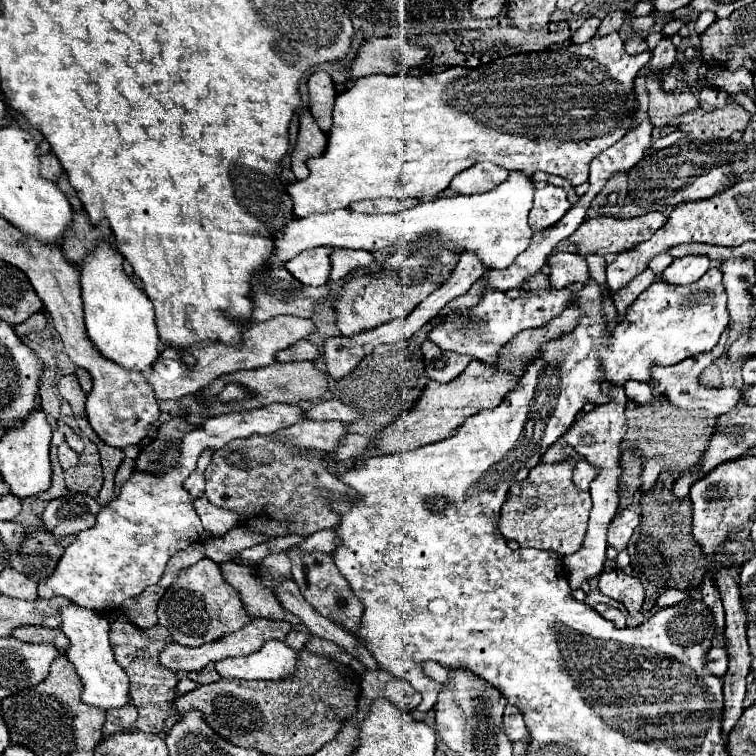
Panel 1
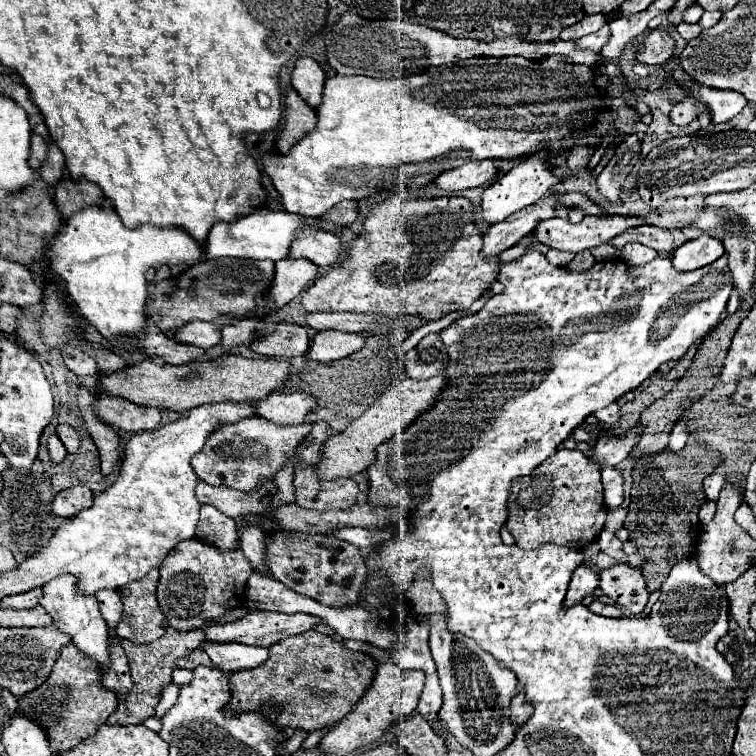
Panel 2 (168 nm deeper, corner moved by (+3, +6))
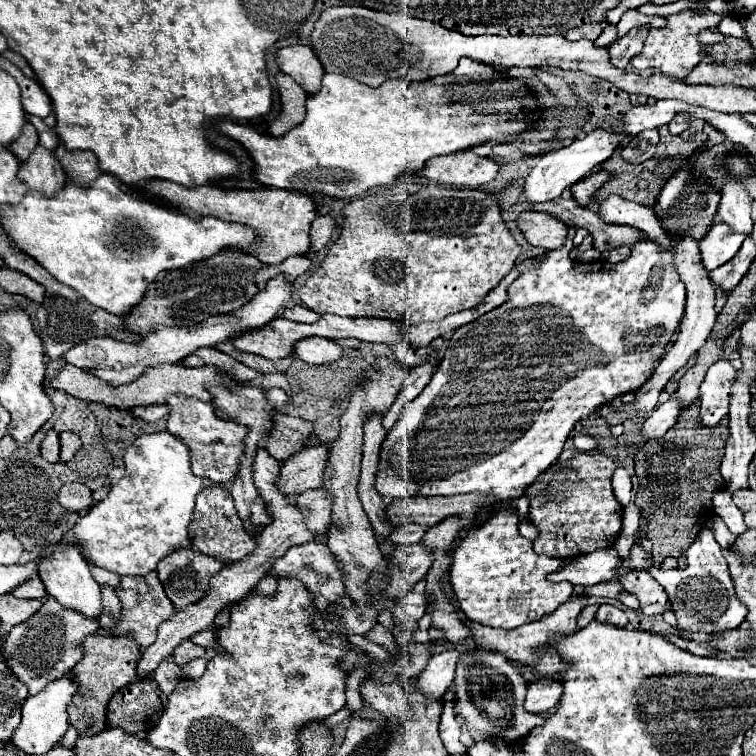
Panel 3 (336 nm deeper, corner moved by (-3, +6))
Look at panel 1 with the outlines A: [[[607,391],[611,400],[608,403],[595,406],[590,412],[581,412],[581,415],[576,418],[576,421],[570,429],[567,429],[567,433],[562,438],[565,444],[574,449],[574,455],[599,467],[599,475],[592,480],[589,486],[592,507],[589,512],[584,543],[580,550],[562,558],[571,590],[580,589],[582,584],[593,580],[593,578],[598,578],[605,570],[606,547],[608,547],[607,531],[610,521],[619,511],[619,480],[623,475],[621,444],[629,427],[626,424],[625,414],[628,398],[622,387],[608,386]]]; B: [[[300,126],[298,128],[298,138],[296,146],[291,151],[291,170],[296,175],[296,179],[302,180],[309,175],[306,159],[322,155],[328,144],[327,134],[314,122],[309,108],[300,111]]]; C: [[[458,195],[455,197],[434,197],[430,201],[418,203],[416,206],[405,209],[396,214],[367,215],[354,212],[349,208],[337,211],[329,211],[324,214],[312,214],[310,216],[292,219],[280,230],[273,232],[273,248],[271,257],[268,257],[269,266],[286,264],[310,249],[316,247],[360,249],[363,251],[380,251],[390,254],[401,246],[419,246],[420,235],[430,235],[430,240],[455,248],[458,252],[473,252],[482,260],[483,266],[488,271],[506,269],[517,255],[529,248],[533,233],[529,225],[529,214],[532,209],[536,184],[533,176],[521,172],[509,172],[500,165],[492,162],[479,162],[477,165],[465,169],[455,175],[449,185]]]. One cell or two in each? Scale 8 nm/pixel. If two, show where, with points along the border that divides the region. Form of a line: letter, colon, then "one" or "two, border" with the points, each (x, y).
A: one
B: one
C: two, border (509, 172), (504, 180), (486, 192), (458, 195)

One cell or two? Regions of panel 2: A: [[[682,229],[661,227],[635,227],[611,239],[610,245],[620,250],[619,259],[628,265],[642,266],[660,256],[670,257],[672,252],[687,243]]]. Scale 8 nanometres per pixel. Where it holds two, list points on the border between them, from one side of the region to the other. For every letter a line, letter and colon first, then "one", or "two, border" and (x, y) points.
A: two, border (619, 249), (629, 241), (638, 241), (653, 248), (660, 255)

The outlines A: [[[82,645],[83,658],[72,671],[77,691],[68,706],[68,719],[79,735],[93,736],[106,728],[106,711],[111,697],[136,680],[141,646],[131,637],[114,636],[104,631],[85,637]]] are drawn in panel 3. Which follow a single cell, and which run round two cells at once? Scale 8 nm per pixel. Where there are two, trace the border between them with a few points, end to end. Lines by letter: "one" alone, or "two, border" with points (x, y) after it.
A: one

